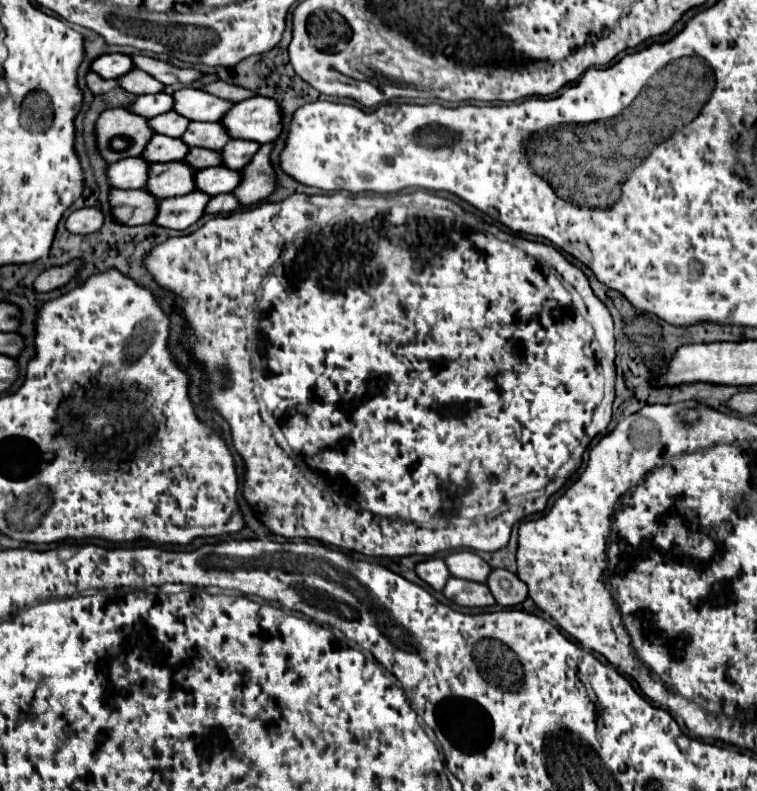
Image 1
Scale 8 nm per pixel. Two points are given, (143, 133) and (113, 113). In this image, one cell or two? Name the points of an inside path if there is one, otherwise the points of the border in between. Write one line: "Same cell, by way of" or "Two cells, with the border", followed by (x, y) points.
Same cell, by way of (130, 120)

